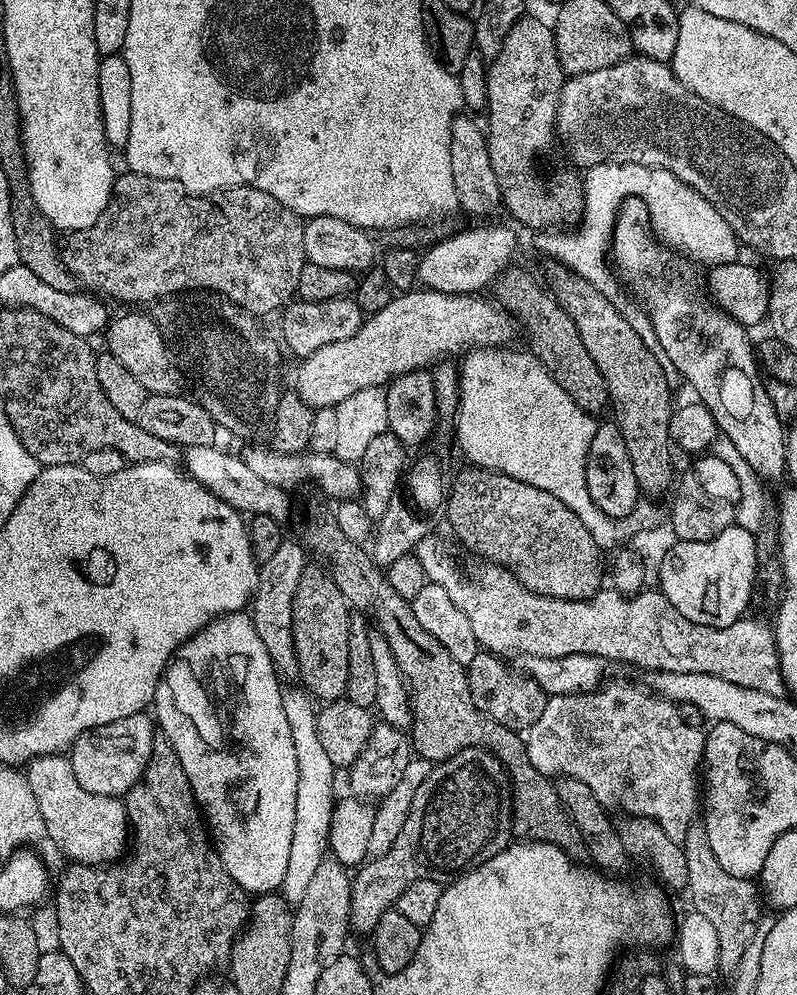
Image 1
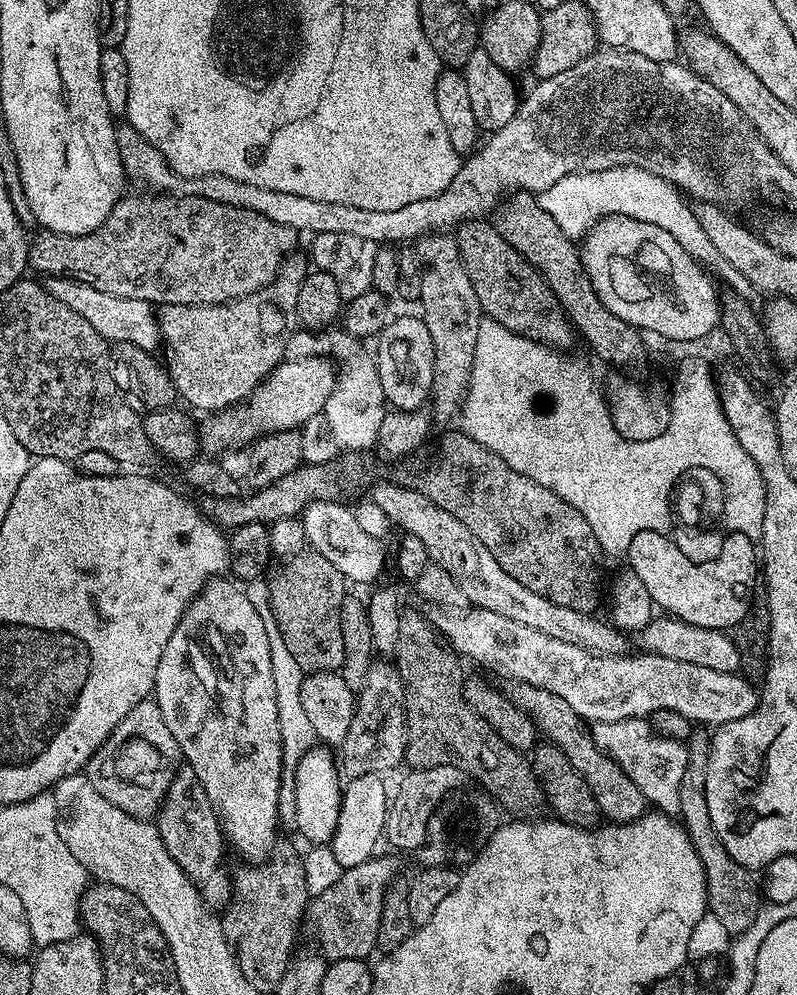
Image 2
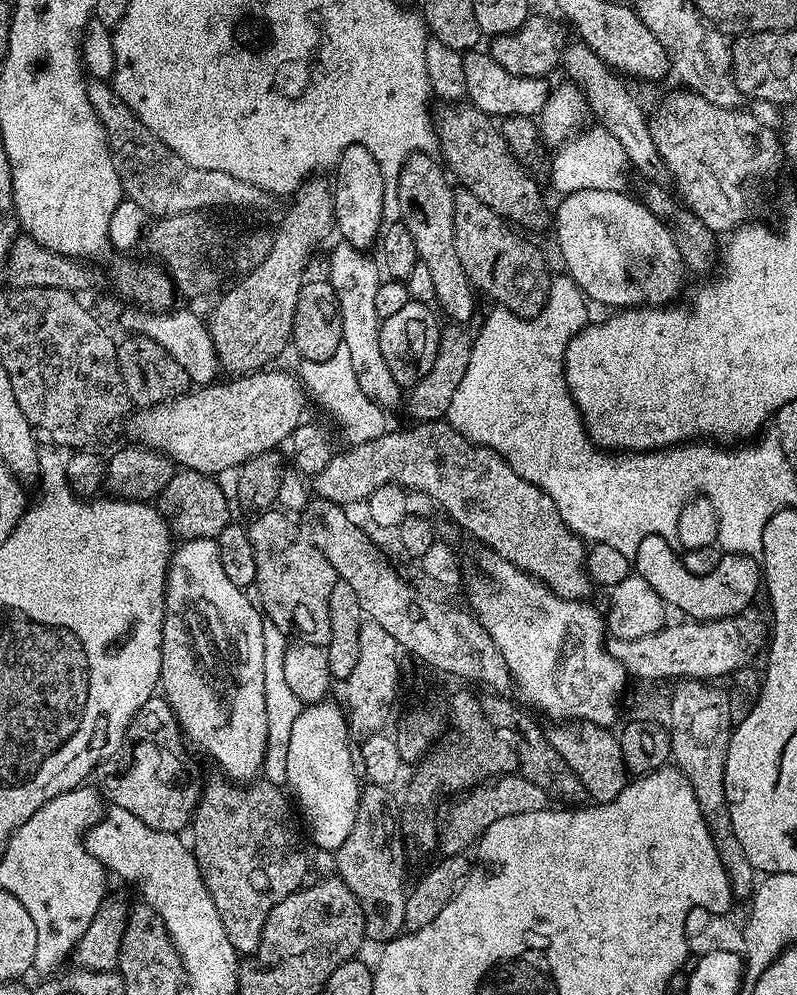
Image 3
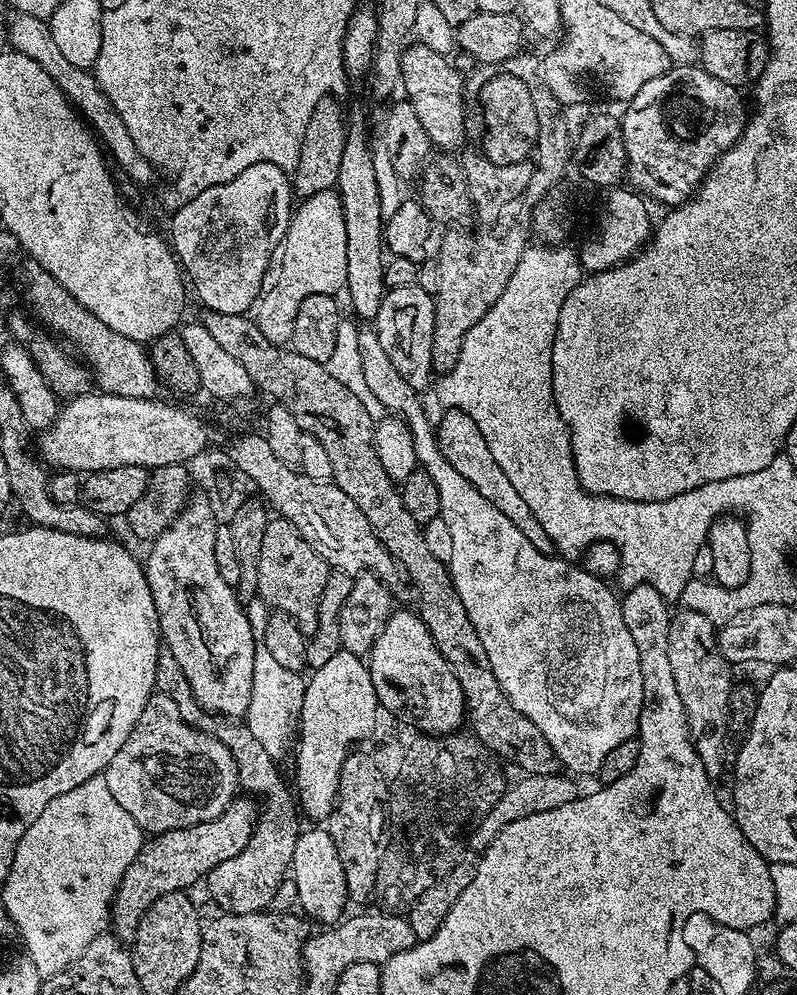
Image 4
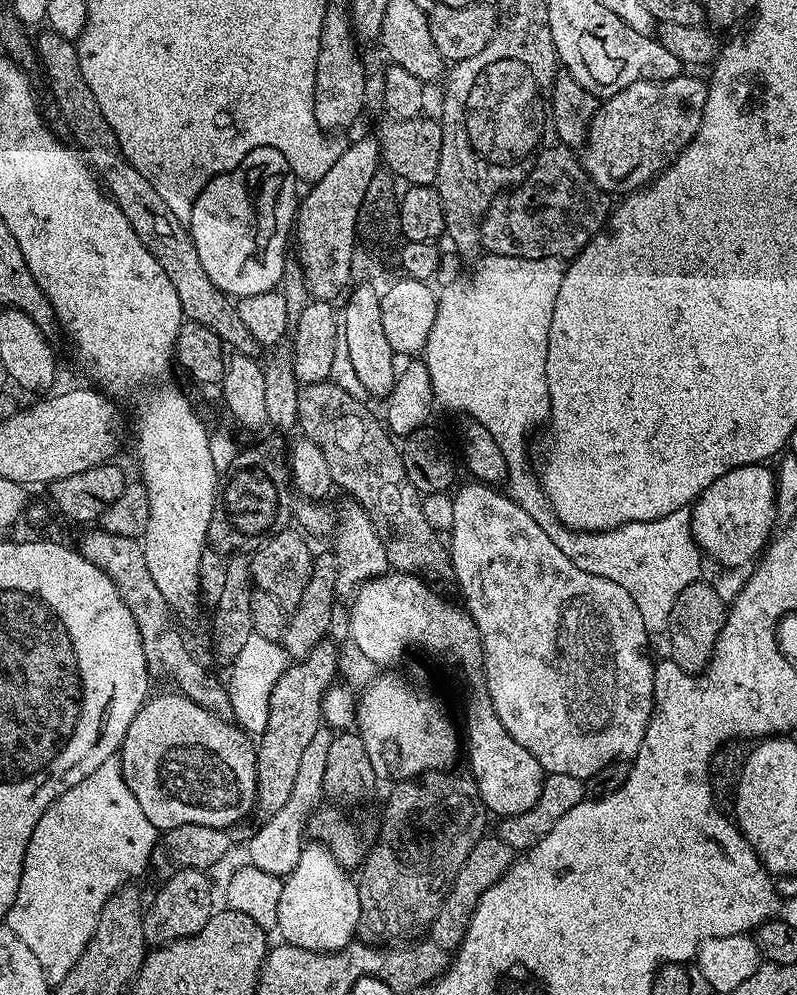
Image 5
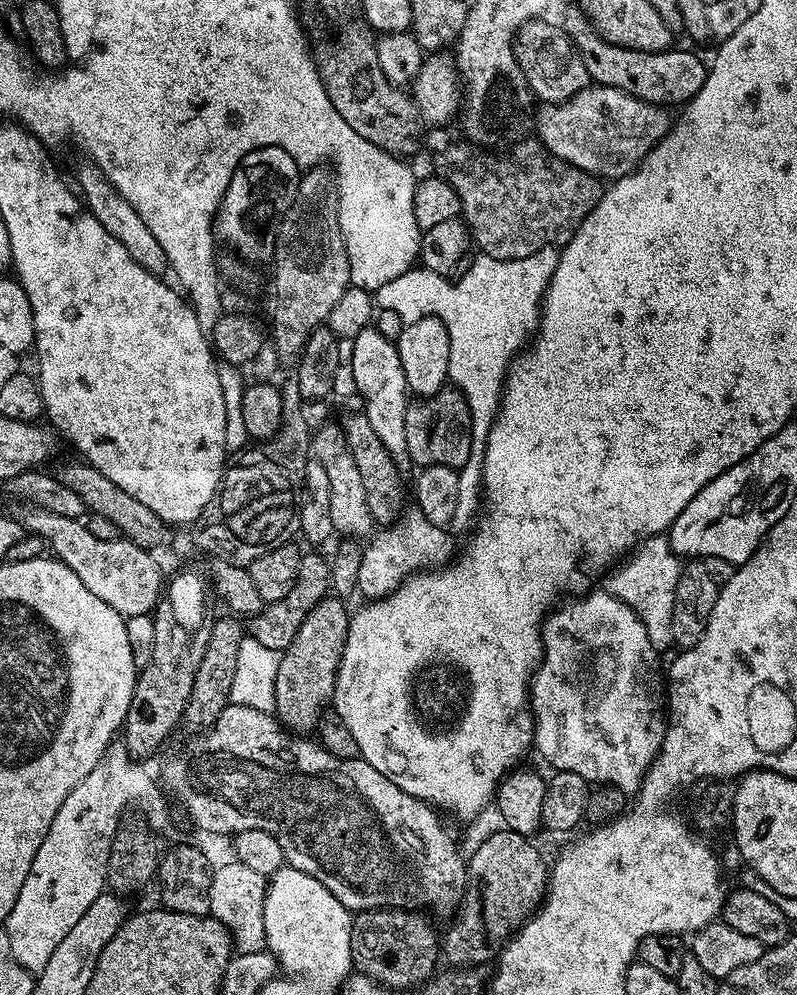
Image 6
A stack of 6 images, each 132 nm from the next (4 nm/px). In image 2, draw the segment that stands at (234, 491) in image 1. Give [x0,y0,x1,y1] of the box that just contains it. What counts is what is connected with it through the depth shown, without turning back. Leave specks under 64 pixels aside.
[298,500,384,584]

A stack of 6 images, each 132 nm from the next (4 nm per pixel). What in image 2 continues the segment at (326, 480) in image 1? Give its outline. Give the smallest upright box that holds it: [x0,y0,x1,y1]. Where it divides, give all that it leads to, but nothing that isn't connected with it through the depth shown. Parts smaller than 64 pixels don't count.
[370,484,629,656]

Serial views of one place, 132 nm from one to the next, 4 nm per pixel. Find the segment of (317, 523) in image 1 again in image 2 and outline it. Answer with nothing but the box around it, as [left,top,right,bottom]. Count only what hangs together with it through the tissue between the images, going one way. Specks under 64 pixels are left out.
[394,611,545,820]

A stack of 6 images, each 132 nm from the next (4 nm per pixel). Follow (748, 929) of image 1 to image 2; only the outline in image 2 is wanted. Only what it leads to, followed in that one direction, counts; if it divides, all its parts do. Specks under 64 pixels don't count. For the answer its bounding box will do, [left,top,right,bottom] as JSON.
[678,731,762,937]

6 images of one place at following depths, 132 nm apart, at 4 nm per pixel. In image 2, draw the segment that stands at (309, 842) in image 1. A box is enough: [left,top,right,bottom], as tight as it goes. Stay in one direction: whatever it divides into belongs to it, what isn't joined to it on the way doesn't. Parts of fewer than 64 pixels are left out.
[266,624,317,825]

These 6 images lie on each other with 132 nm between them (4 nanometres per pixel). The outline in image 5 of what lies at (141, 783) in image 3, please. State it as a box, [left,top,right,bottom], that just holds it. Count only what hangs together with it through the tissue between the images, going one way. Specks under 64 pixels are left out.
[118,690,256,830]

